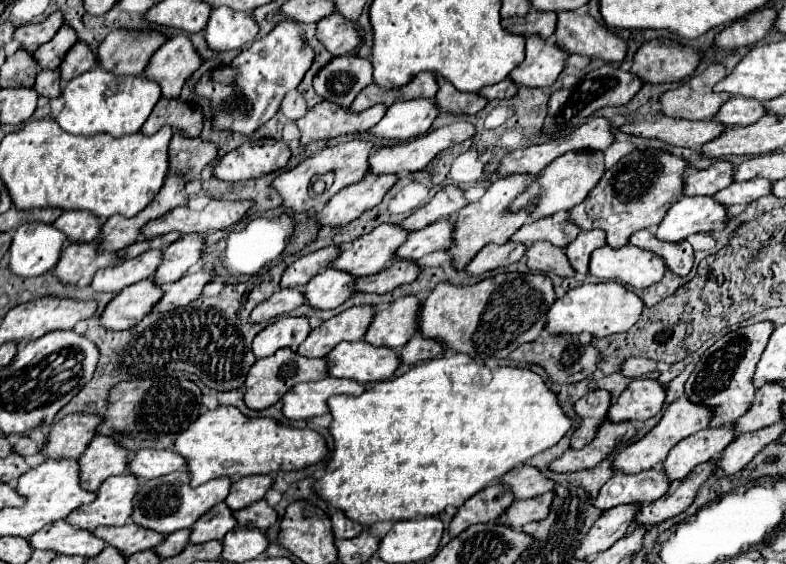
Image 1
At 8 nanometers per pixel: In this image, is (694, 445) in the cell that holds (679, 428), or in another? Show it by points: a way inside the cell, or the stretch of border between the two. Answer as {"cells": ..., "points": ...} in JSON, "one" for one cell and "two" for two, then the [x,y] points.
{"cells":"two","points":[[661,466],[665,461],[666,455],[669,455],[669,452],[673,449],[673,446],[676,446],[683,438],[688,438],[708,427]]}

